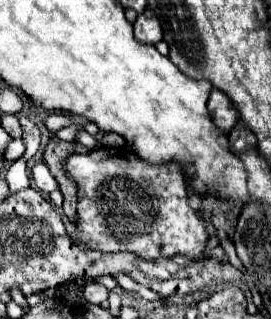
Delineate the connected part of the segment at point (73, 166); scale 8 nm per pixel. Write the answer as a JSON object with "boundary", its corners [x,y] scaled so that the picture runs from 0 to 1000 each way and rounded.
{"boundary":[[[351,467],[314,486],[262,486],[247,498],[247,536],[262,542],[292,592],[277,737],[336,781],[380,793],[476,787],[498,793],[506,806],[528,806],[535,818],[579,818],[594,806],[646,806],[646,799],[675,799],[690,812],[742,806],[771,737],[756,730],[742,674],[690,643],[683,549],[668,542],[661,511],[631,505],[601,517],[557,517],[550,505],[528,505],[513,486],[483,473],[424,486],[410,480],[410,467]]]}

